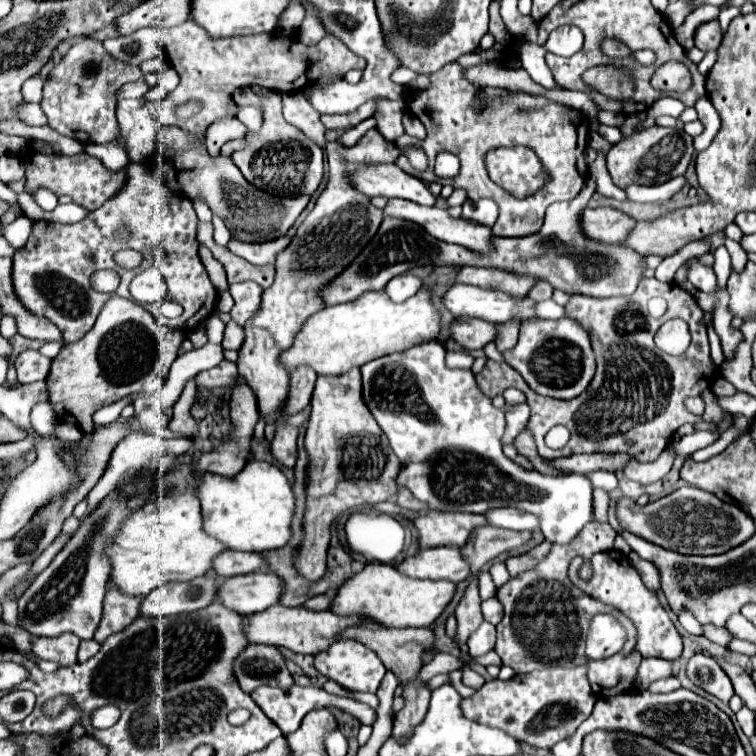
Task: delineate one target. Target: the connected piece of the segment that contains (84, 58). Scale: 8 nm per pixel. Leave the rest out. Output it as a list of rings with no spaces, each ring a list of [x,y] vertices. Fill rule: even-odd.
[[[87,36],[75,42],[69,52],[63,56],[59,64],[53,66],[53,70],[47,74],[45,86],[43,86],[43,100],[41,110],[47,116],[49,128],[55,132],[75,138],[83,144],[91,142],[111,142],[117,138],[119,126],[115,120],[115,106],[117,98],[115,92],[125,82],[139,80],[143,74],[137,66],[127,66],[113,56],[107,54],[101,40]]]

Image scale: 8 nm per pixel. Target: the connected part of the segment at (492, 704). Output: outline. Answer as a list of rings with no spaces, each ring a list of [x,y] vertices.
[[[545,668],[541,672],[515,674],[511,680],[489,680],[473,696],[461,700],[461,712],[479,724],[501,728],[517,742],[535,748],[551,748],[559,740],[573,736],[577,726],[589,718],[595,696],[585,676],[585,668]]]

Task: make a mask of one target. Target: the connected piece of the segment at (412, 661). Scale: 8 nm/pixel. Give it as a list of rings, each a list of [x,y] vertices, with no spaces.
[[[349,628],[349,632],[345,632],[343,640],[357,640],[361,644],[365,644],[367,648],[371,648],[373,652],[377,652],[377,656],[383,660],[383,664],[397,672],[399,680],[409,680],[413,678],[419,668],[421,668],[421,654],[425,650],[433,650],[433,632],[427,628],[403,628],[403,630],[395,630],[395,628],[381,628],[381,632],[373,632],[373,628]]]

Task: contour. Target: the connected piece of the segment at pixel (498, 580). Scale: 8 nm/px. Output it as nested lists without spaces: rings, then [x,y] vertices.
[[[495,560],[495,562],[491,564],[489,572],[491,572],[491,576],[493,576],[493,580],[495,580],[495,586],[497,586],[497,588],[509,580],[507,566],[505,566],[505,562],[501,562],[501,560]]]

